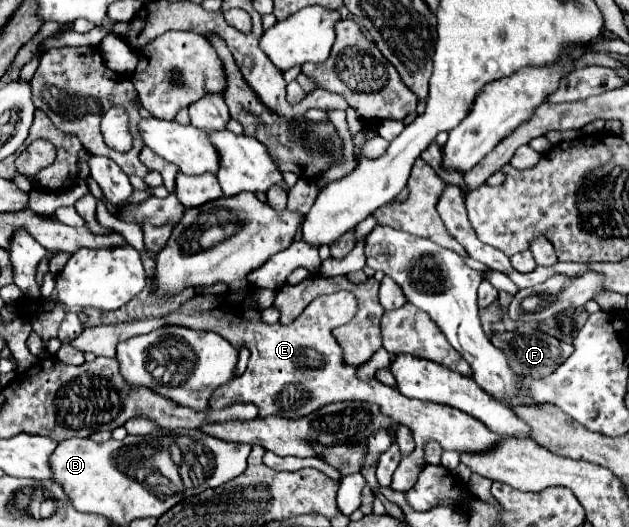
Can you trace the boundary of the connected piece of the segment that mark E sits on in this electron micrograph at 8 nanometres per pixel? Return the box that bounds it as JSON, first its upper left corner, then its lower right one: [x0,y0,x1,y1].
[71,284,501,492]

